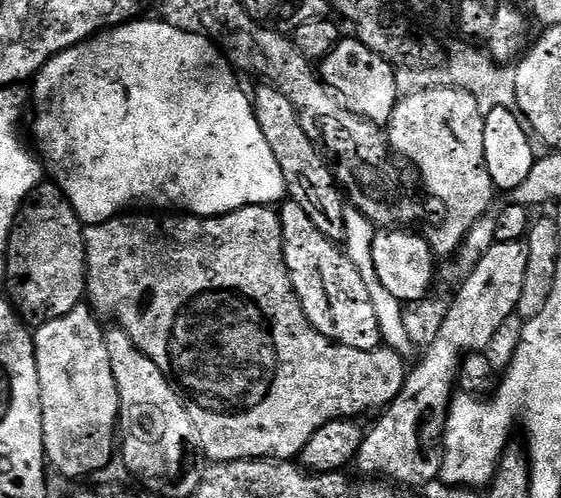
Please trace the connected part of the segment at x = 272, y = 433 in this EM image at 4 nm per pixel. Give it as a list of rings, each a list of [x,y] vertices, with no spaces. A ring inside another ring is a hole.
[[[244,206],[243,209],[232,211],[225,215],[216,216],[190,216],[190,215],[174,215],[175,217],[163,217],[161,213],[153,213],[157,215],[129,215],[133,213],[122,213],[116,215],[114,219],[108,219],[102,223],[91,223],[84,228],[85,233],[85,293],[87,296],[87,303],[90,308],[98,316],[113,319],[116,326],[122,327],[127,333],[127,337],[142,351],[145,356],[151,361],[155,361],[155,365],[164,375],[169,378],[169,382],[173,384],[176,392],[181,397],[187,413],[191,417],[191,421],[195,425],[195,429],[199,433],[199,441],[201,442],[201,449],[206,460],[213,463],[237,463],[240,459],[271,459],[274,461],[293,461],[298,458],[303,449],[303,445],[307,445],[307,441],[311,441],[311,437],[321,427],[327,426],[331,421],[336,419],[358,418],[359,416],[369,412],[372,407],[376,409],[384,409],[388,407],[391,400],[398,395],[405,384],[405,376],[407,374],[407,363],[405,367],[406,356],[402,352],[395,351],[391,347],[384,345],[376,347],[374,351],[360,351],[359,349],[351,349],[350,347],[343,347],[328,339],[323,333],[319,333],[314,327],[313,322],[307,317],[307,313],[303,309],[303,305],[299,301],[299,297],[293,288],[293,273],[287,264],[285,264],[285,252],[281,242],[283,241],[283,227],[280,212],[272,206]]]

